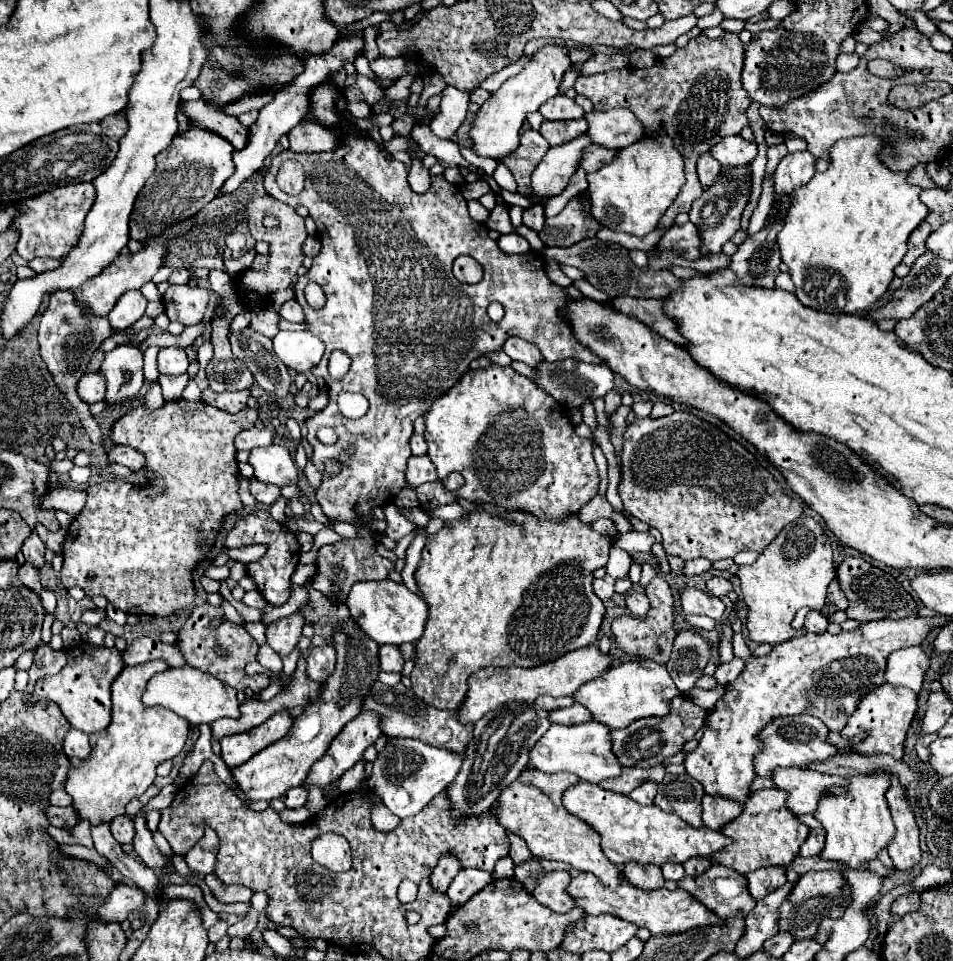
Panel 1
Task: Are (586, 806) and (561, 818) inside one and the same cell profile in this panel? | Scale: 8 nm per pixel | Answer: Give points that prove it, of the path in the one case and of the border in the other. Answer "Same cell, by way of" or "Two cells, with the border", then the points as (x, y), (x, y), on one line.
Two cells, with the border (581, 781), (578, 782), (578, 785), (566, 790), (566, 793), (563, 795), (563, 803), (566, 810), (570, 811), (570, 814), (585, 820), (598, 832)

